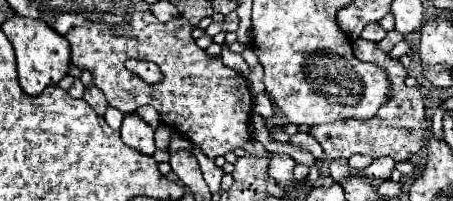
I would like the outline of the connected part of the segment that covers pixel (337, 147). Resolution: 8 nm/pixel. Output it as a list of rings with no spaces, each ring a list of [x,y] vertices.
[[[364,38],[352,40],[354,54],[362,62],[372,62],[380,66],[388,80],[390,80],[390,98],[380,106],[376,116],[368,122],[334,122],[334,124],[322,124],[322,126],[312,126],[308,132],[326,152],[328,158],[350,158],[352,154],[368,154],[372,158],[380,156],[392,156],[394,160],[410,160],[416,152],[422,150],[426,144],[426,116],[424,116],[424,104],[422,104],[422,94],[420,88],[408,88],[404,84],[406,80],[406,68],[394,58],[390,58],[384,50],[380,50],[378,42],[366,42]]]

